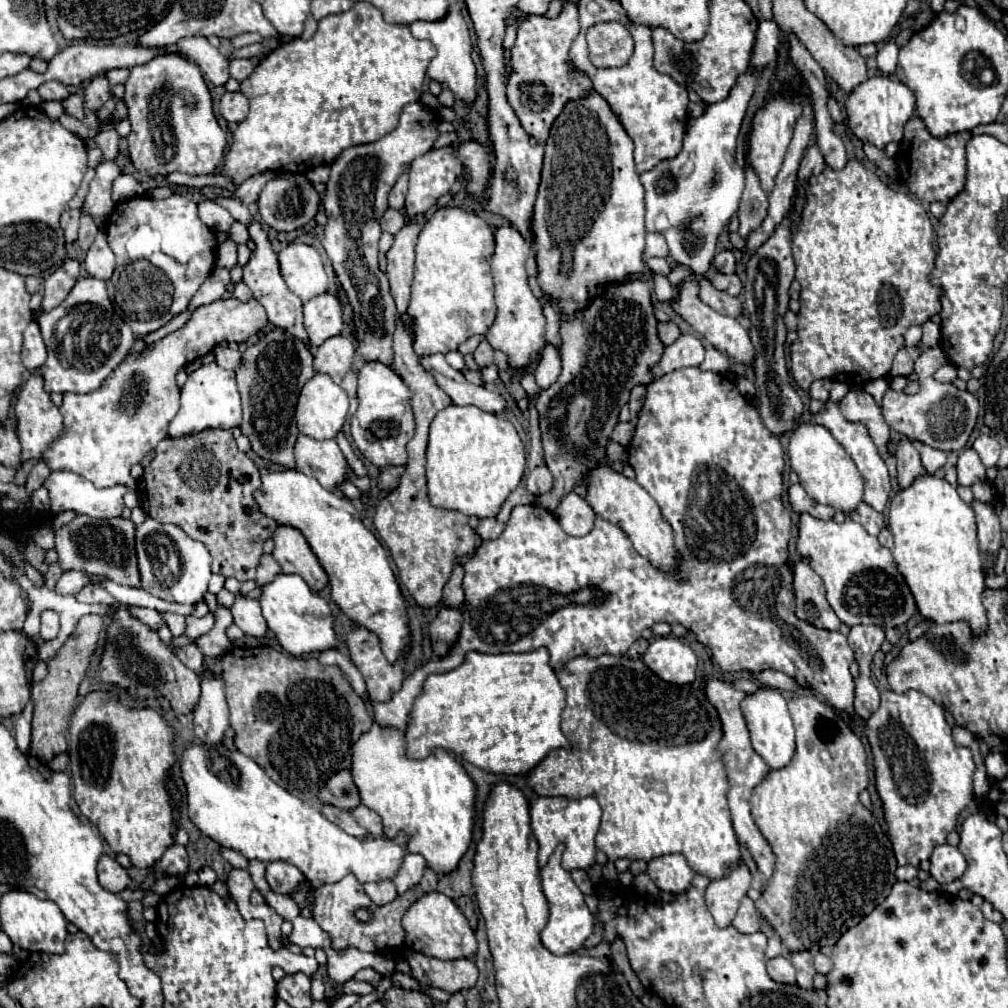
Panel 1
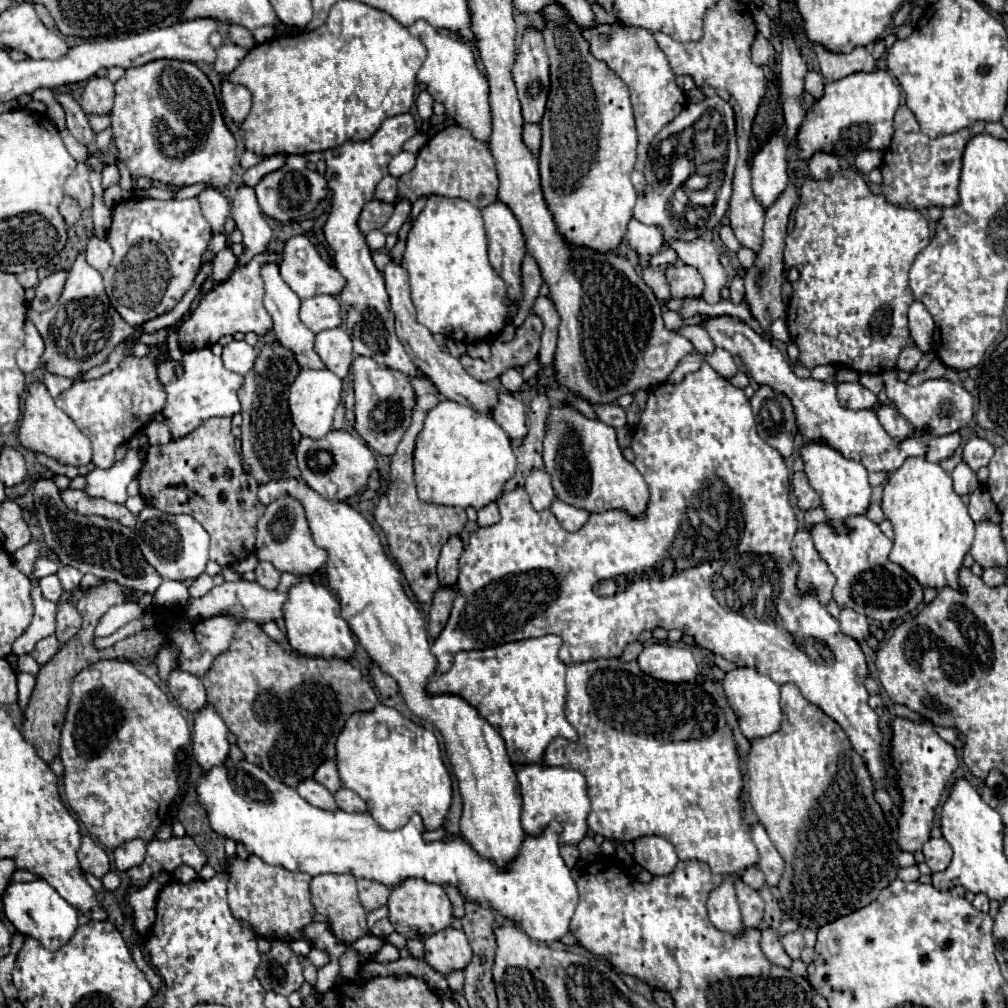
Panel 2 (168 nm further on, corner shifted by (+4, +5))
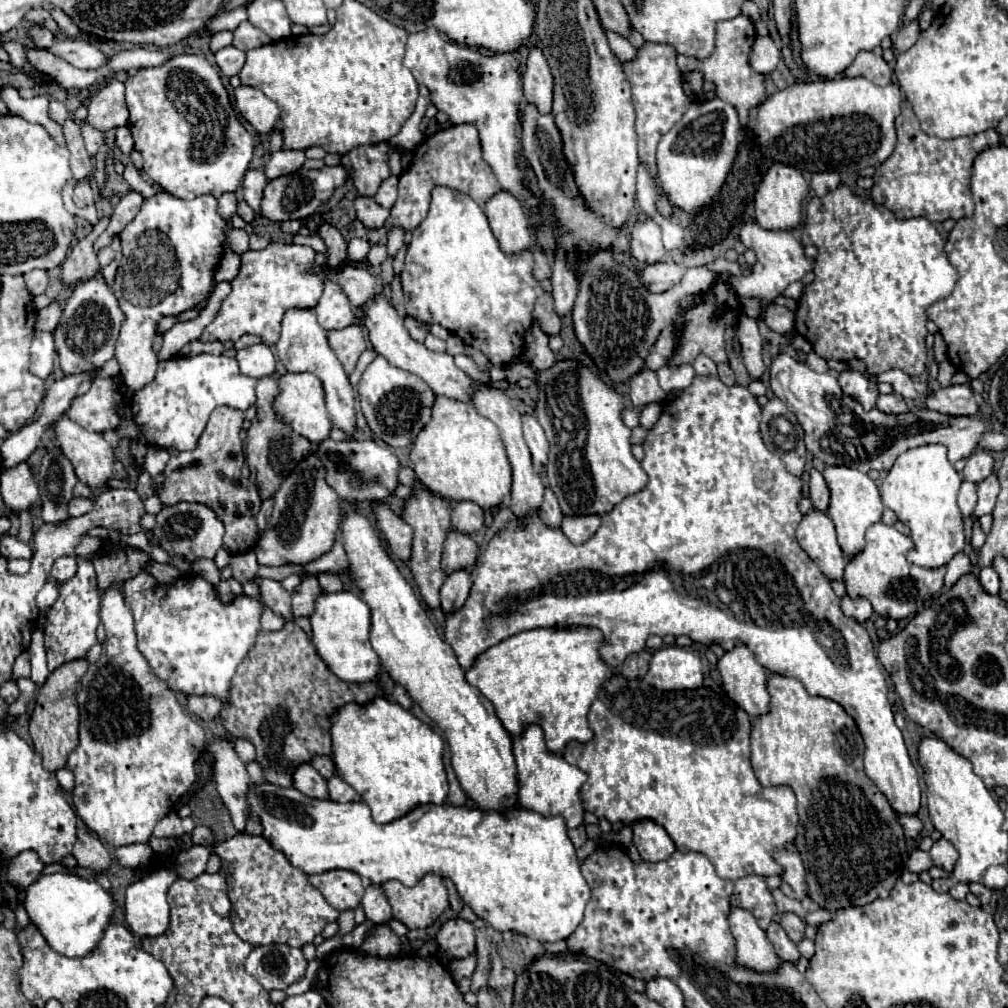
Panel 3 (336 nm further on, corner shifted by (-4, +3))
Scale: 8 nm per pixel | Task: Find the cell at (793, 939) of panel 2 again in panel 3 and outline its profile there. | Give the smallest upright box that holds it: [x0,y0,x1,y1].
[779,912,805,944]

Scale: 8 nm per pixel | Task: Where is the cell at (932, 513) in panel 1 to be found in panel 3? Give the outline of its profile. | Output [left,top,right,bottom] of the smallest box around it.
[879,444,965,568]

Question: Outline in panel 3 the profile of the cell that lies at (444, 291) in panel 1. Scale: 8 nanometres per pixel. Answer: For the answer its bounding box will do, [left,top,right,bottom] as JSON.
[401,186,543,366]

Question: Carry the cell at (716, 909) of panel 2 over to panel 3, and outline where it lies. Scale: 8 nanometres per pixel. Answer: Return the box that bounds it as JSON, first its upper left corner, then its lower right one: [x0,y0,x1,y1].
[729,908,781,972]

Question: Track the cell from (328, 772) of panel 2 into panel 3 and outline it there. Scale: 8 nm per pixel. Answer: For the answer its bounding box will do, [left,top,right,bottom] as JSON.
[311,756,335,778]

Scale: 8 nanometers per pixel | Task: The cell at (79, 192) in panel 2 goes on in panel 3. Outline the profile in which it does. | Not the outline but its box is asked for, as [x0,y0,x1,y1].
[63,118,93,182]

